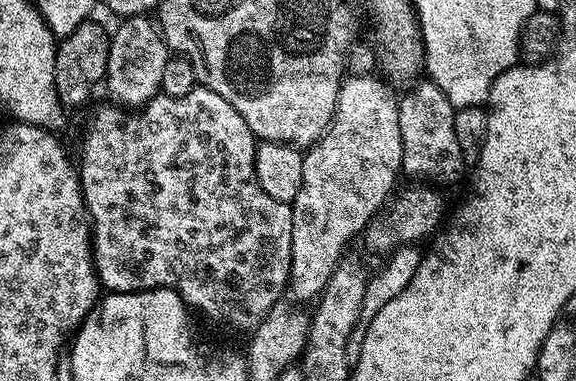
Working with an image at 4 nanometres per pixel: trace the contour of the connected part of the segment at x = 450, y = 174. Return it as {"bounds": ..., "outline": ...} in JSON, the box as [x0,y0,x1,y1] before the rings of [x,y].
{"bounds":[398,80,464,184],"outline":[[[429,80],[415,81],[403,94],[406,95],[401,95],[398,98],[400,140],[402,141],[402,174],[406,176],[411,174],[414,177],[411,179],[421,180],[426,184],[456,181],[461,176],[462,169],[464,169],[460,143],[456,141],[456,128],[454,127],[456,107],[448,100],[448,96],[444,96],[444,92],[440,92],[436,83]]]}

